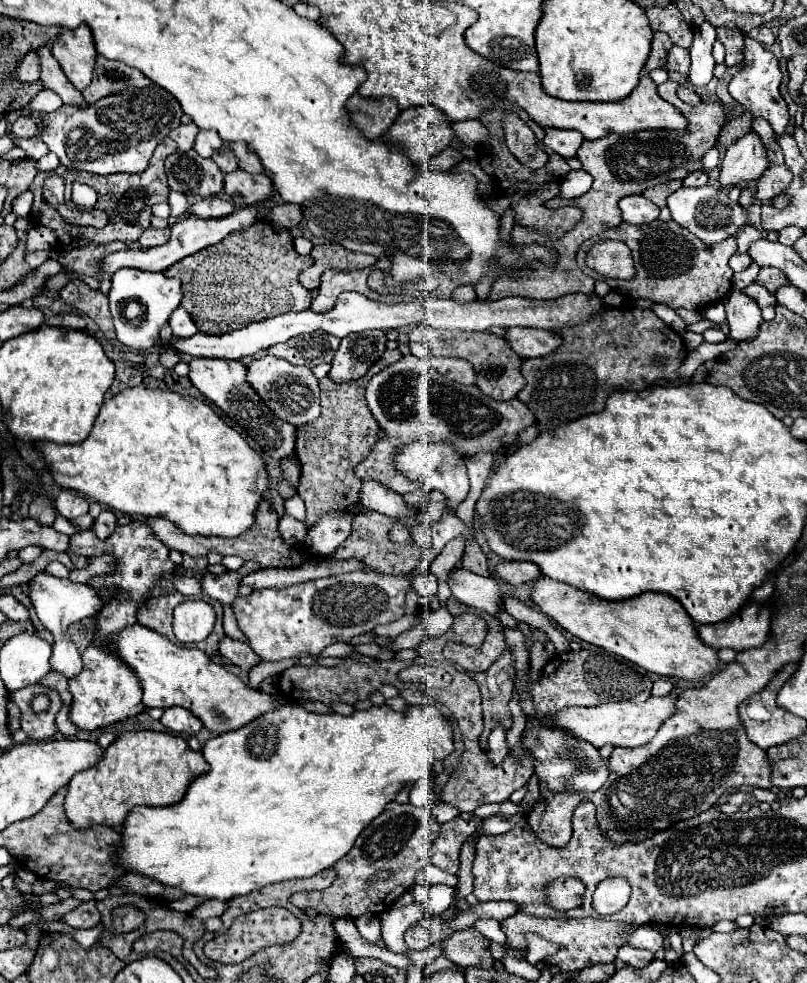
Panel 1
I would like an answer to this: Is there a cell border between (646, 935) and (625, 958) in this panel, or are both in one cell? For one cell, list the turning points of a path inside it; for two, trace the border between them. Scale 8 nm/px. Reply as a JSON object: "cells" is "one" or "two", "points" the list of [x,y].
{"cells":"two","points":[[625,944],[632,945],[634,948],[649,950],[650,952],[654,953]]}

